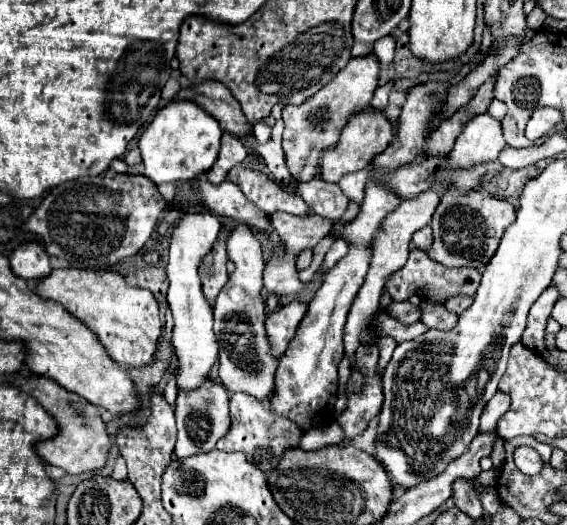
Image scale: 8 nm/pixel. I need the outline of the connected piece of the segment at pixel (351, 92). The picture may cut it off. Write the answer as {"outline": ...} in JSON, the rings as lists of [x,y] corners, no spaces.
{"outline":[[[375,53],[365,57],[353,57],[345,69],[341,69],[325,87],[321,87],[303,105],[283,107],[283,121],[285,121],[283,151],[287,157],[287,167],[295,177],[295,181],[307,181],[315,175],[319,151],[335,145],[349,115],[361,111],[371,103],[373,93],[379,87],[379,71],[381,71],[381,63]]]}

